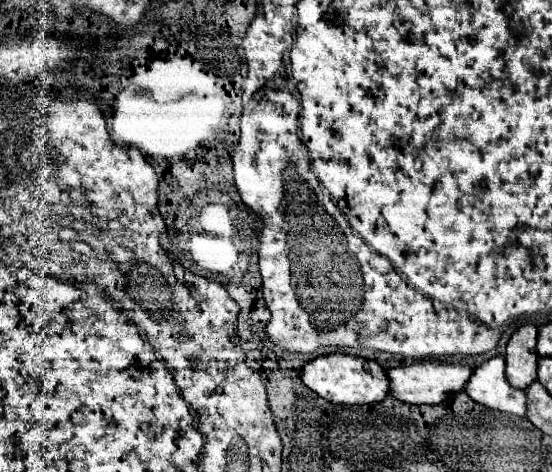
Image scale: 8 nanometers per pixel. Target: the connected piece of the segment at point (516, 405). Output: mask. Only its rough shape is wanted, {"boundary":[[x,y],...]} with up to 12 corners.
{"boundary":[[505,359],[473,369],[465,393],[479,405],[525,415],[525,393],[505,379]]}

